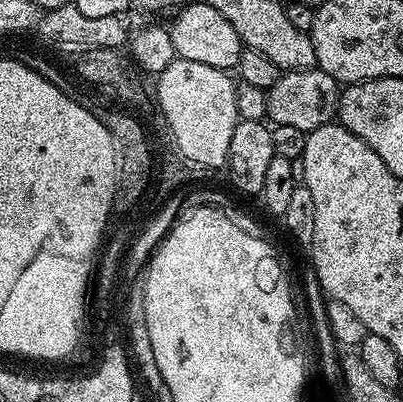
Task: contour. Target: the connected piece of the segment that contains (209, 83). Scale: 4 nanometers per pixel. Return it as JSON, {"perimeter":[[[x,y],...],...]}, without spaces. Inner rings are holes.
{"perimeter":[[[183,57],[175,59],[164,67],[164,71],[157,74],[158,101],[157,108],[162,109],[163,115],[168,117],[168,133],[173,144],[187,161],[194,161],[203,170],[219,169],[225,166],[228,159],[228,143],[232,143],[232,131],[236,131],[239,123],[236,111],[236,81],[233,76],[224,69],[207,67],[204,63],[192,63],[192,59]]]}

